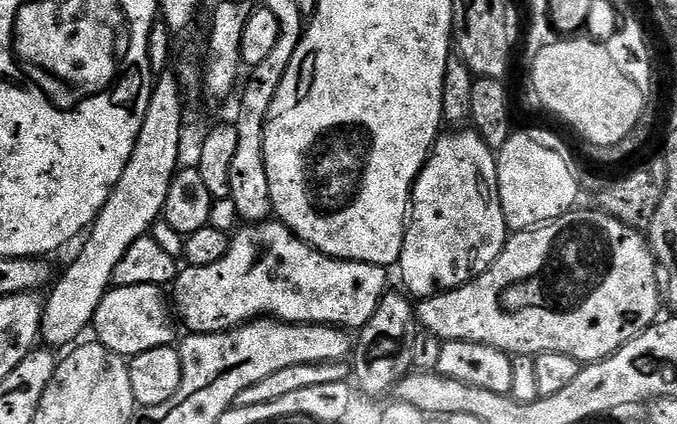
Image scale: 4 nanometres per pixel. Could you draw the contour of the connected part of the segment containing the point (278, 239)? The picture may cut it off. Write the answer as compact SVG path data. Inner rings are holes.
M252 222L244 226L244 229L242 228L243 227L231 237L228 249L226 250L226 258L221 258L220 261L214 262L214 266L198 266L197 268L191 266L185 267L185 272L183 269L171 285L170 291L172 291L172 296L170 292L170 300L174 305L175 315L178 317L179 323L181 320L181 322L188 327L187 331L189 333L231 332L233 328L239 328L240 325L247 324L249 320L258 320L261 318L275 318L286 324L327 324L341 330L359 330L363 328L364 324L370 322L370 318L375 310L377 310L380 300L383 299L385 293L389 291L389 273L385 271L385 269L380 268L376 264L363 264L362 262L354 262L353 260L335 260L333 256L322 254L318 249L311 248L306 242L299 240L296 235L282 223Z

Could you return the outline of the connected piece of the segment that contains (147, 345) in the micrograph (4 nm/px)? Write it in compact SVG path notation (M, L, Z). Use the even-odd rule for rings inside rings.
M156 290L151 294L116 295L120 296L114 298L112 296L106 306L102 307L98 313L99 343L105 344L114 354L131 358L146 350L169 347L177 339L176 332L172 329L174 316L163 291ZM172 339L174 340L172 341Z

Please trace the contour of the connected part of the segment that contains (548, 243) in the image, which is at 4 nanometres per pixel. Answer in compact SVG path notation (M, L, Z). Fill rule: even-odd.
M599 210L580 211L570 211L564 216L559 216L557 220L552 220L548 224L527 232L512 232L508 241L504 243L502 254L498 254L496 261L481 276L474 278L469 284L463 284L461 288L439 292L437 296L425 296L415 305L419 327L443 342L461 340L462 342L485 344L491 348L497 348L499 352L506 352L511 357L531 356L535 358L542 354L566 354L570 358L579 360L581 365L593 364L595 360L605 360L610 354L626 346L626 342L630 342L635 336L645 332L650 325L657 323L661 315L659 314L660 280L656 277L656 272L658 273L656 254L652 250L652 245L648 243L647 235L641 229L623 224L618 218L608 216Z

